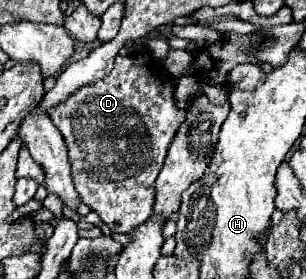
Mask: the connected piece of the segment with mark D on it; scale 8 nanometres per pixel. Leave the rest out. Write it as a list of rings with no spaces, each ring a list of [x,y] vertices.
[[[134,51],[126,57],[118,55],[112,73],[104,81],[78,89],[68,101],[48,111],[52,123],[66,141],[74,187],[80,193],[82,203],[90,205],[112,233],[130,233],[152,215],[156,175],[164,165],[168,143],[172,143],[180,123],[186,119],[186,111],[178,107],[174,85],[176,79],[166,71],[162,61],[144,51]]]

